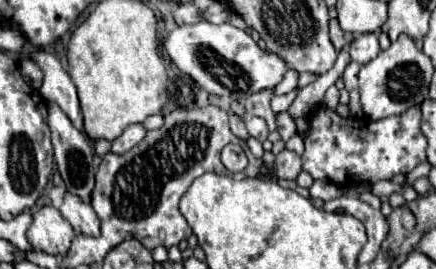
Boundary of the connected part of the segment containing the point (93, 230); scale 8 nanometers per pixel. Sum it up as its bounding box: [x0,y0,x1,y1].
[60,194,100,236]

